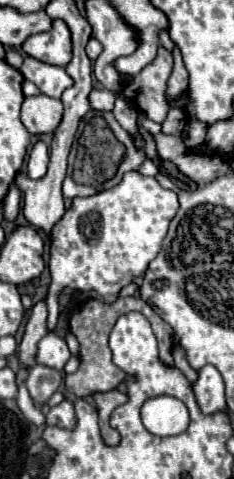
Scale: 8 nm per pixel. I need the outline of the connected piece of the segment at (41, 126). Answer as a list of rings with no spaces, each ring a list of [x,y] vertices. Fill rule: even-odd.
[[[45,94],[25,98],[21,106],[21,122],[31,134],[53,132],[63,118],[63,104]]]

